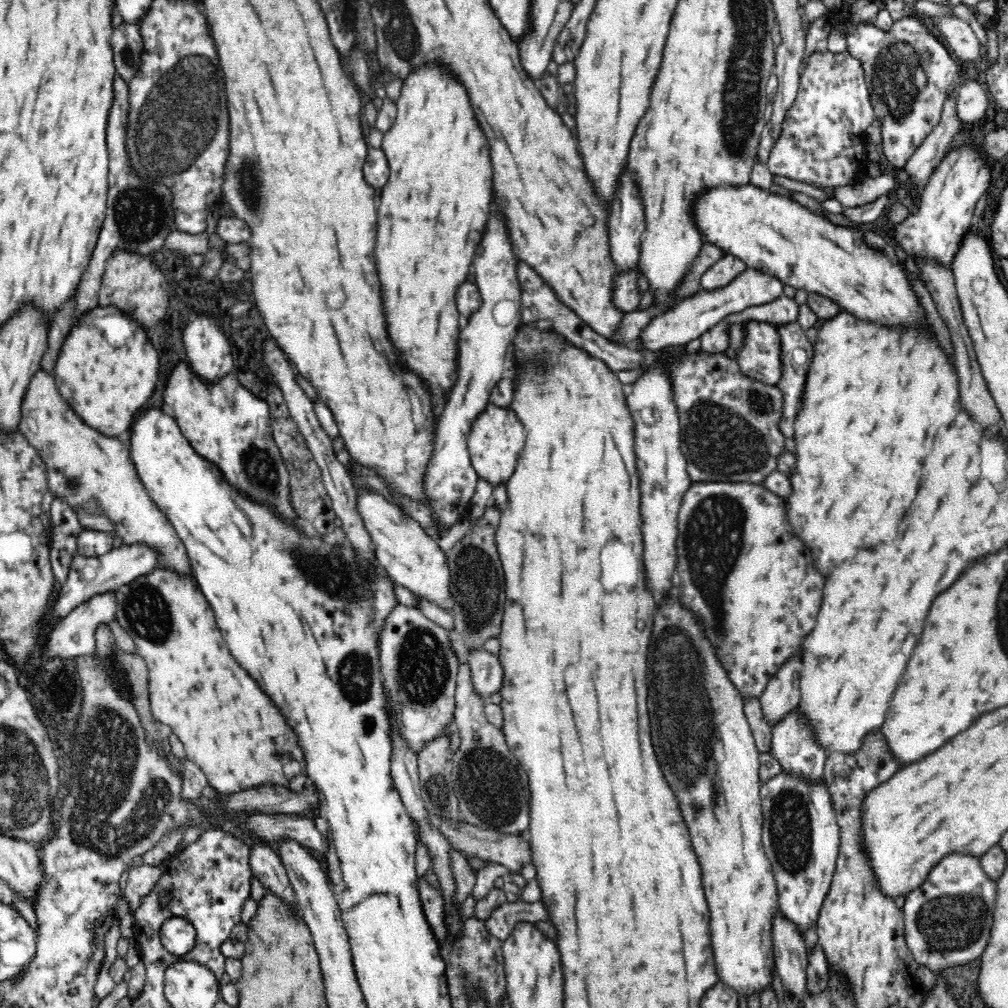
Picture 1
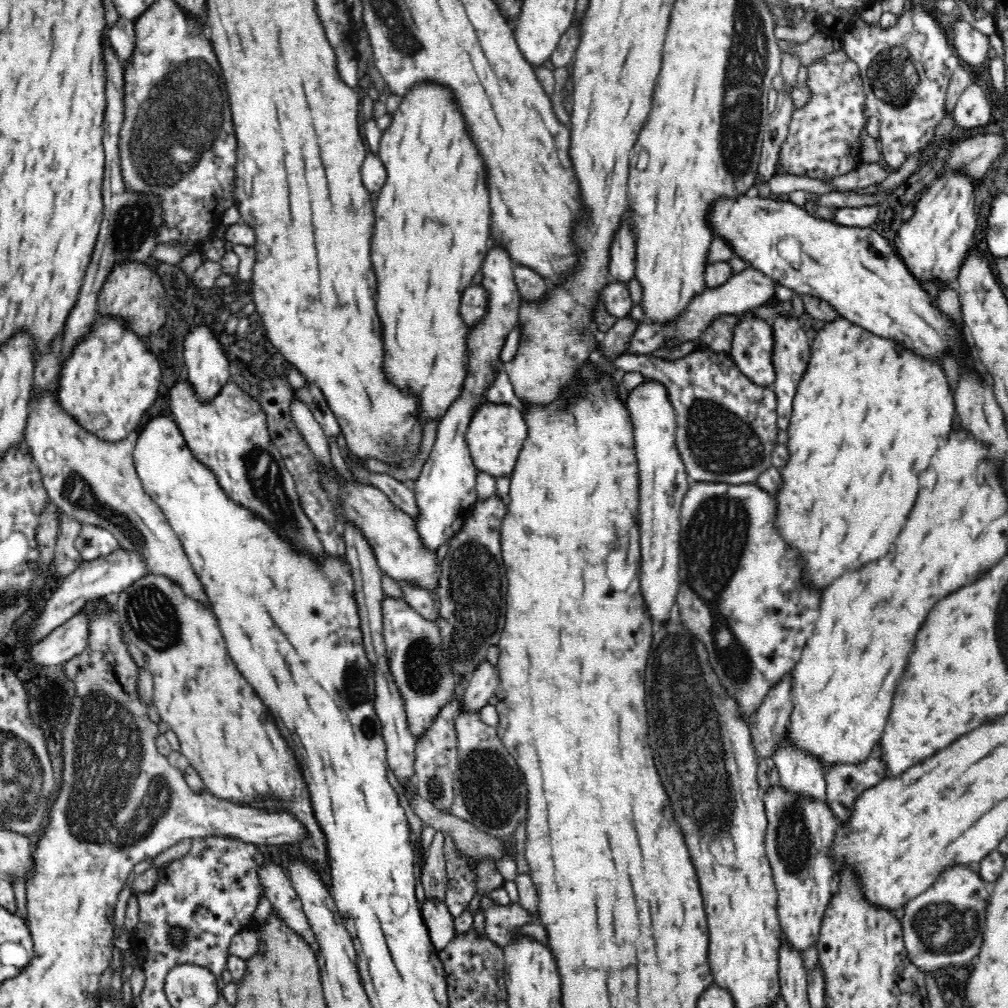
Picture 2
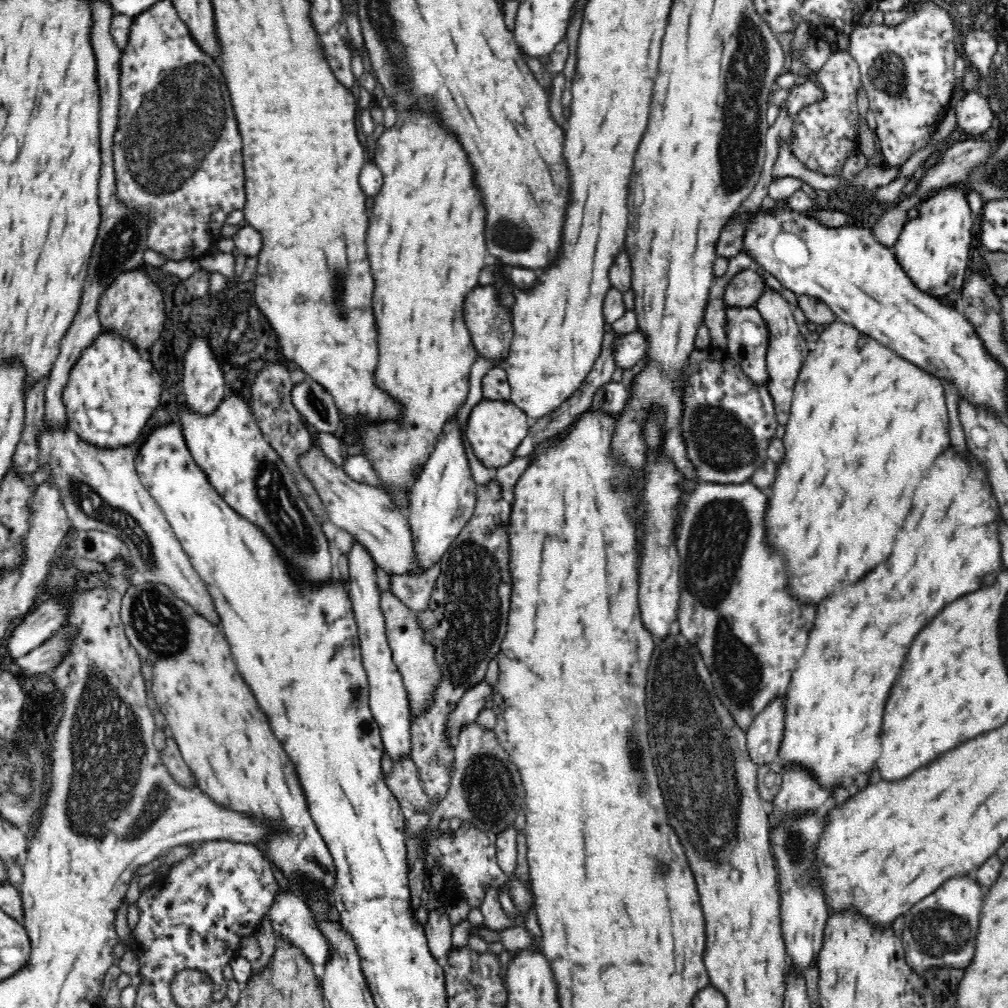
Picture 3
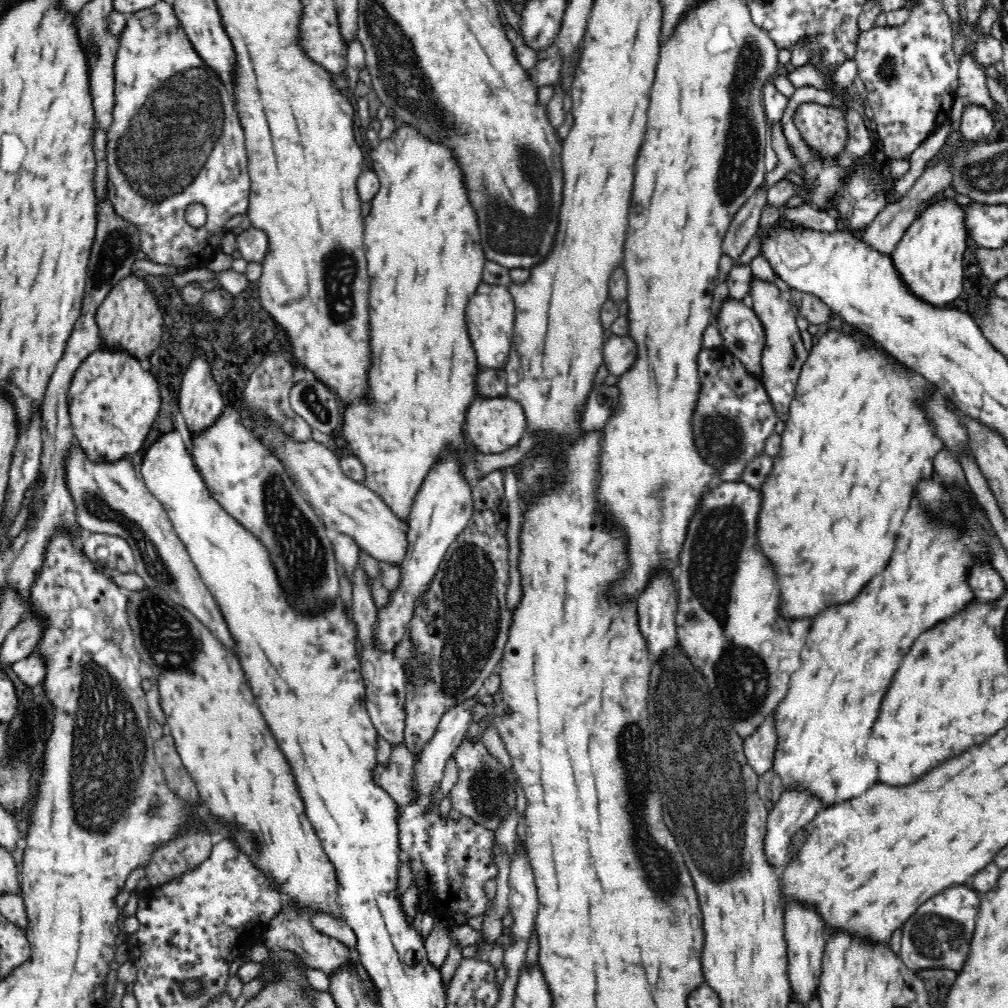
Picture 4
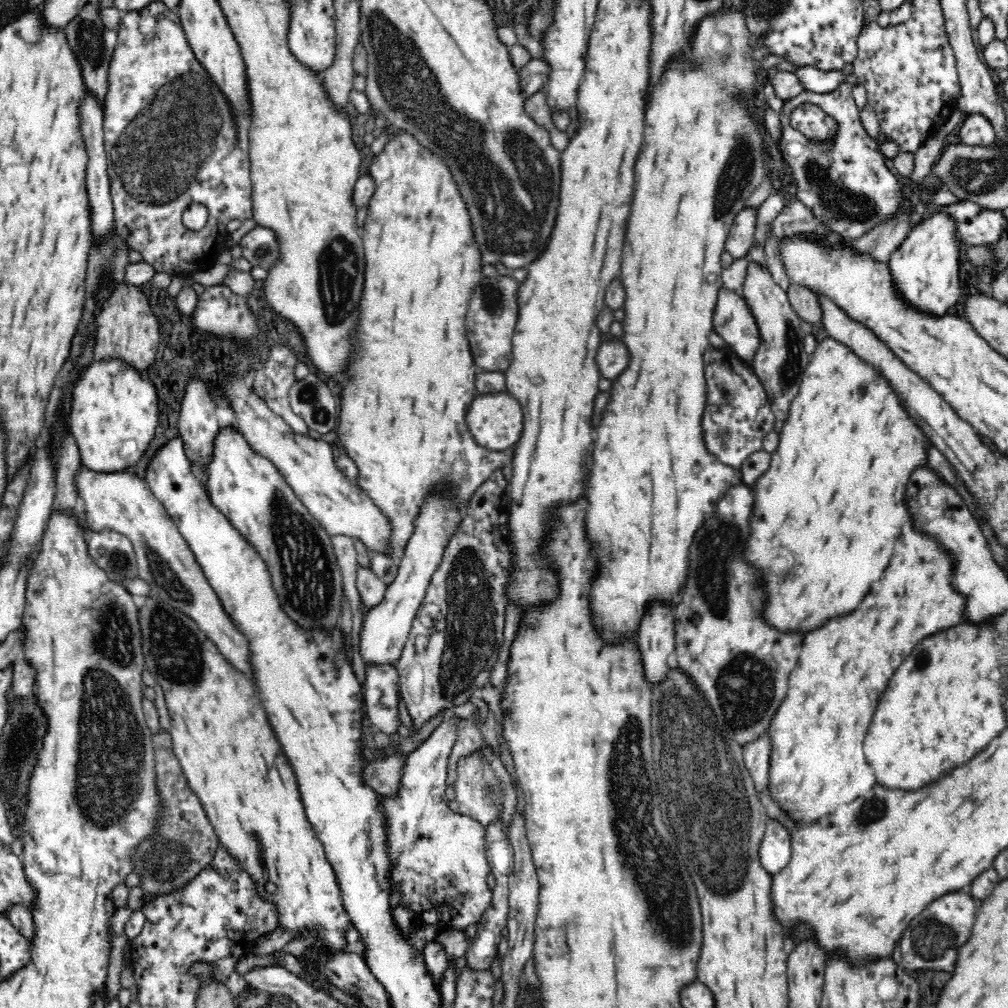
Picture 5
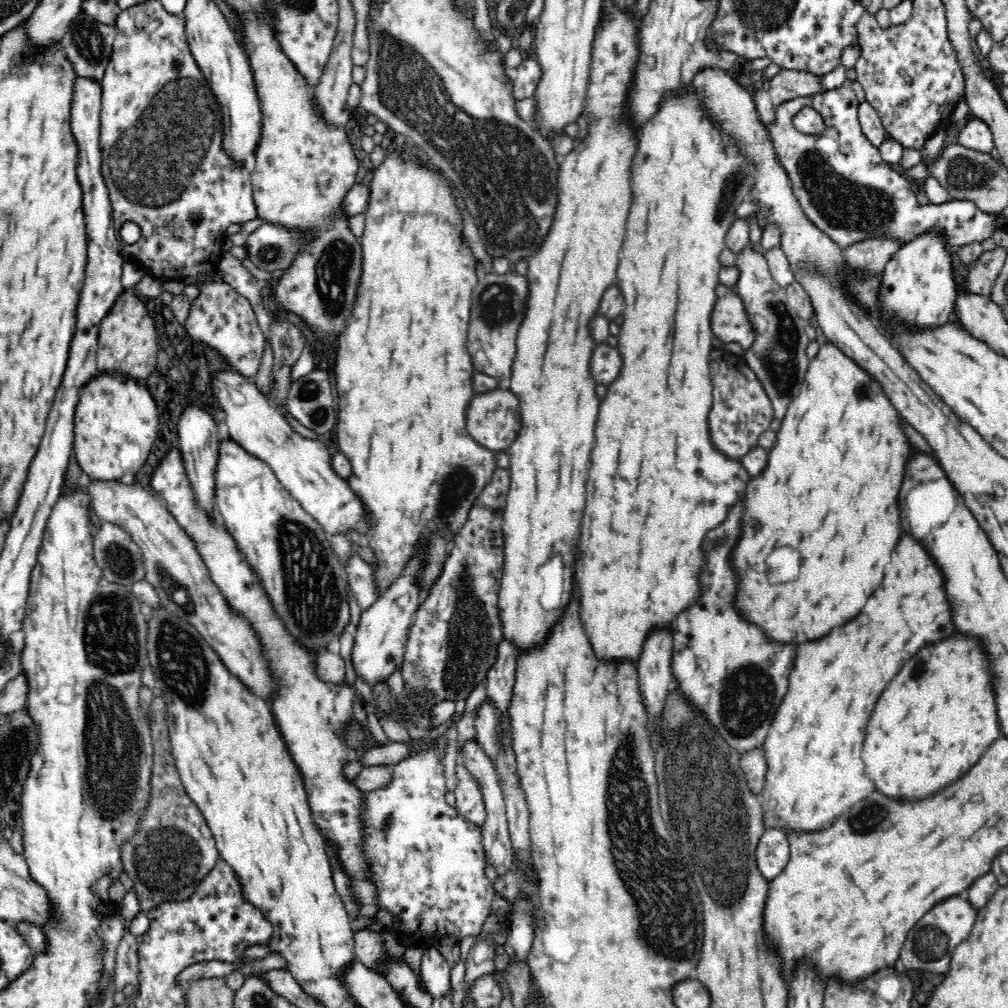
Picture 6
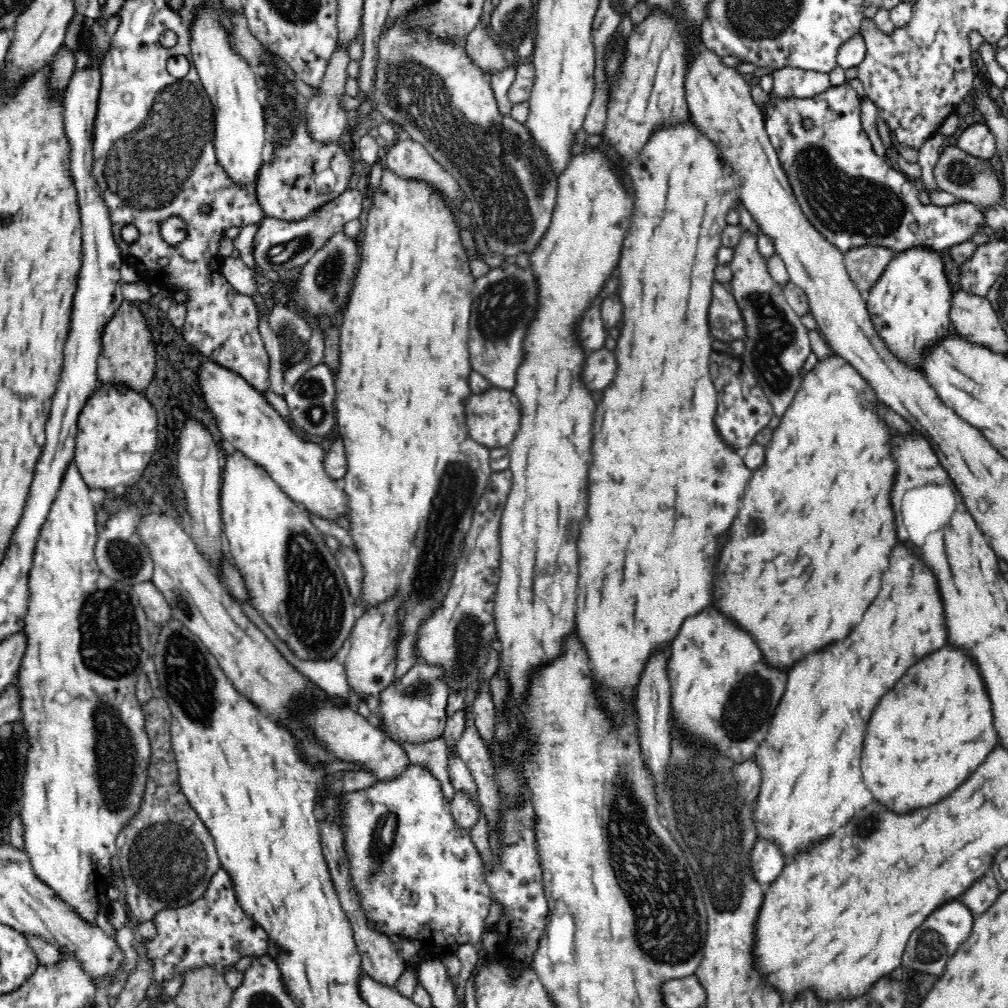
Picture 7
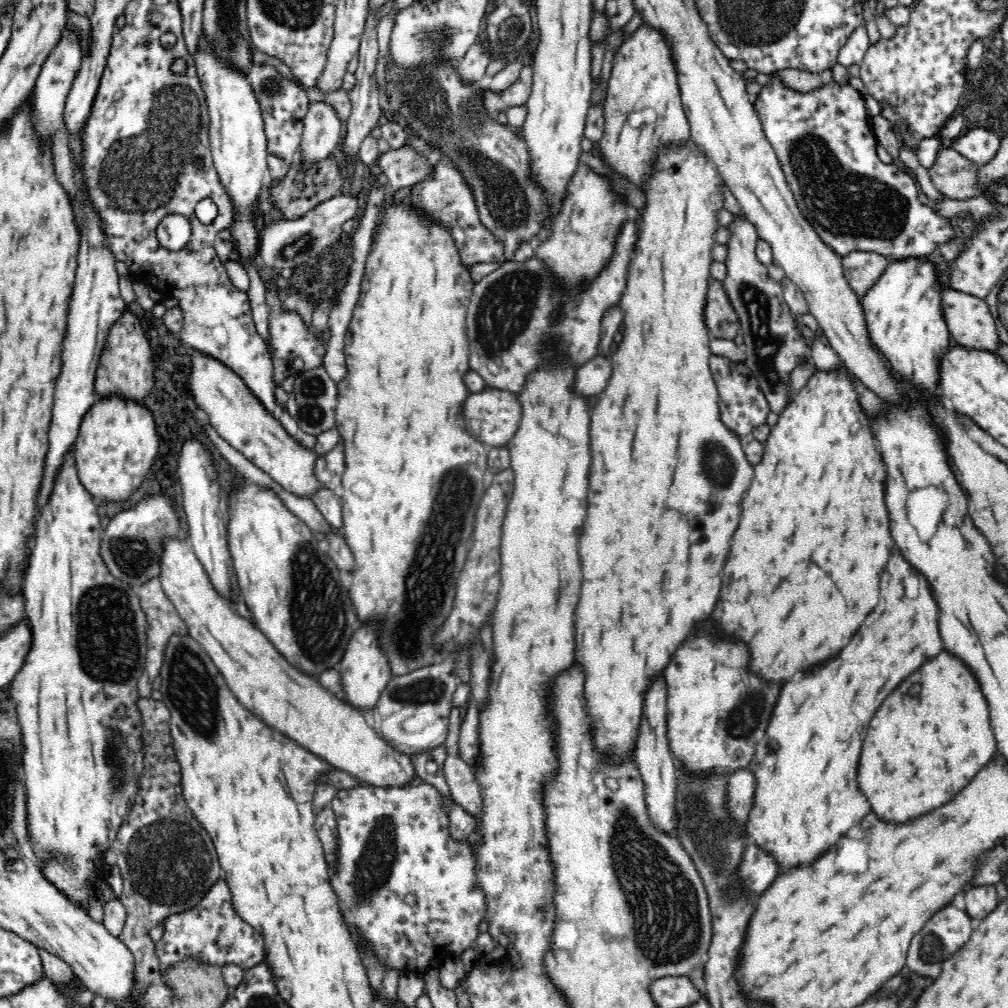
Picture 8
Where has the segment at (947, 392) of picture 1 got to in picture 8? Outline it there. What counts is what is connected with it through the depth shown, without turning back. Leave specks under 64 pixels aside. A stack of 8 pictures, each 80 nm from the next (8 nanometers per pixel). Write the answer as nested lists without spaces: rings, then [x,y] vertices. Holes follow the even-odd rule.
[[[846,369],[842,371],[821,371],[816,370],[808,380],[808,384],[800,390],[794,401],[779,413],[777,423],[770,428],[770,434],[766,438],[762,460],[753,465],[754,480],[742,499],[742,520],[740,526],[732,538],[732,548],[728,554],[728,560],[722,570],[722,590],[718,604],[714,608],[712,620],[718,624],[720,632],[734,638],[742,640],[750,648],[750,670],[760,676],[764,682],[770,684],[788,684],[788,680],[800,672],[800,670],[810,670],[814,664],[826,662],[828,658],[834,658],[838,648],[844,648],[852,634],[862,626],[864,618],[876,608],[878,604],[878,584],[880,576],[886,568],[886,560],[890,558],[892,552],[892,536],[890,536],[890,522],[888,509],[884,500],[884,476],[886,476],[886,465],[876,449],[874,435],[868,425],[870,419],[862,411],[858,403],[858,394],[855,390],[855,383],[848,377]],[[834,602],[836,602],[836,612],[834,612]],[[848,602],[854,604],[854,610],[850,612]],[[834,614],[838,618],[834,618]]]

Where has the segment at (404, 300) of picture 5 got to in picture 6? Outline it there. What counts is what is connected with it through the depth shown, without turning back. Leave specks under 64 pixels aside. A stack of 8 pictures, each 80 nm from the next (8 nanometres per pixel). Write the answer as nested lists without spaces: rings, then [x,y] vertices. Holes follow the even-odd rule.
[[[390,153],[382,164],[374,171],[371,181],[371,193],[369,203],[365,210],[365,228],[359,239],[363,251],[361,276],[354,298],[353,308],[344,330],[338,334],[338,346],[334,372],[336,376],[336,390],[338,391],[338,415],[335,426],[336,438],[338,439],[339,450],[342,451],[352,469],[352,474],[346,478],[350,491],[362,501],[364,512],[369,520],[369,529],[364,532],[367,538],[367,547],[374,553],[374,562],[370,567],[374,571],[374,582],[378,589],[378,596],[389,589],[389,586],[401,577],[402,571],[412,559],[422,559],[424,566],[414,576],[418,583],[418,595],[420,605],[429,595],[437,578],[440,578],[444,570],[445,558],[453,549],[454,541],[458,531],[464,530],[468,522],[469,510],[473,507],[480,491],[490,482],[493,472],[497,469],[494,463],[495,451],[488,450],[479,442],[476,442],[467,431],[466,412],[472,397],[476,395],[473,390],[474,370],[472,359],[467,352],[467,336],[469,319],[472,310],[472,294],[474,286],[477,286],[480,275],[476,272],[476,260],[472,250],[468,248],[464,236],[462,236],[462,220],[460,212],[454,204],[454,198],[450,196],[450,183],[447,182],[444,174],[424,165],[416,165],[410,161],[402,161],[396,157],[396,153]]]

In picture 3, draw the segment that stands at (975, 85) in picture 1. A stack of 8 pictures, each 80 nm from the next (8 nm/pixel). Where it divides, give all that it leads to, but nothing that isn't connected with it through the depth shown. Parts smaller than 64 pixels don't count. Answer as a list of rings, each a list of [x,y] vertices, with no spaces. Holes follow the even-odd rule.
[[[967,93],[955,106],[960,136],[982,136],[992,126],[994,114],[980,93]]]

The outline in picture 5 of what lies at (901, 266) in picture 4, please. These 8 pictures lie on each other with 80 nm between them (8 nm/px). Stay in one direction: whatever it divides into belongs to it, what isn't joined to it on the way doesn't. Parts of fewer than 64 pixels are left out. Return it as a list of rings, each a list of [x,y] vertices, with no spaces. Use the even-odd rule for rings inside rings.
[[[936,213],[910,229],[898,250],[892,252],[887,266],[890,269],[896,295],[913,310],[944,318],[948,310],[960,300],[959,264],[962,258],[961,242],[956,237],[954,221],[944,213]]]

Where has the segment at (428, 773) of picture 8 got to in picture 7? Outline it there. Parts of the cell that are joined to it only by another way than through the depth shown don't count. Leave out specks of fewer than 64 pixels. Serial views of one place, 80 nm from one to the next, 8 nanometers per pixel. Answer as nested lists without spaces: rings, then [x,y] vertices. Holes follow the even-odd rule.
[[[444,738],[429,741],[428,743],[419,743],[417,745],[402,743],[398,739],[393,739],[393,741],[403,747],[410,764],[428,770],[432,774],[432,777],[438,780],[444,798],[450,802],[456,793],[447,771],[448,745]]]

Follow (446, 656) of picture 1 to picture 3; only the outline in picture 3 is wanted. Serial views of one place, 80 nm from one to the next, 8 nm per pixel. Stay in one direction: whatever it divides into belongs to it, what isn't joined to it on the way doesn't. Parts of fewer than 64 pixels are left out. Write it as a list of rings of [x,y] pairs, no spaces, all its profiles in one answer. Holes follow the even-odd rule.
[[[380,590],[380,608],[385,616],[385,629],[394,662],[408,691],[411,714],[420,714],[424,706],[428,706],[428,698],[432,698],[434,688],[440,684],[440,671],[434,657],[434,646],[424,641],[424,633],[416,623],[414,612],[390,590]]]

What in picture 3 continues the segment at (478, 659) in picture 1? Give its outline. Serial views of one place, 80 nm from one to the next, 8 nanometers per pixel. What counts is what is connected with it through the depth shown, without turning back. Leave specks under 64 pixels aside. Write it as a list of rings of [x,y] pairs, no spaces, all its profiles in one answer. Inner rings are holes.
[[[486,681],[479,682],[473,689],[468,690],[458,701],[456,708],[446,718],[445,740],[451,748],[460,738],[460,731],[474,723],[480,711],[486,704],[488,696],[494,697],[493,688]]]

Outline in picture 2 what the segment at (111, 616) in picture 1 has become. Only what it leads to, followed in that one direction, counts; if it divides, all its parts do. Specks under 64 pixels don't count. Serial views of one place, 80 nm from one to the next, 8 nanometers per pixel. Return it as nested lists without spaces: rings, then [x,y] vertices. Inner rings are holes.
[[[76,613],[70,620],[32,646],[28,652],[28,661],[42,667],[63,665],[88,646],[86,638],[88,619],[86,615]]]

